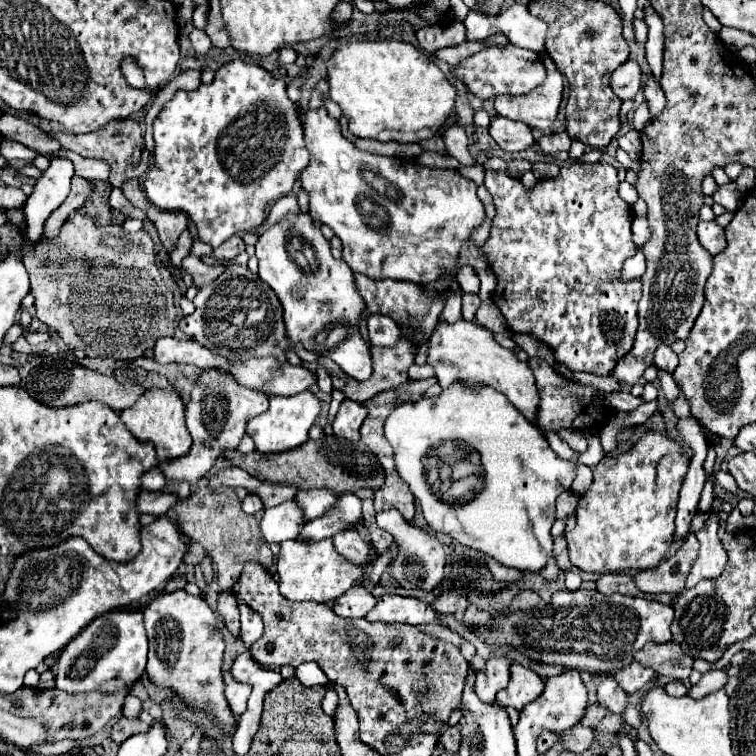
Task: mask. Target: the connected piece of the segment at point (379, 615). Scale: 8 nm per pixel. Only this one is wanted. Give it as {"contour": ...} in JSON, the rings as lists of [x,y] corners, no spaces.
{"contour":[[[385,593],[379,597],[377,607],[373,607],[367,617],[367,621],[399,621],[399,623],[441,623],[437,613],[423,601],[415,597],[403,597],[395,593]]]}

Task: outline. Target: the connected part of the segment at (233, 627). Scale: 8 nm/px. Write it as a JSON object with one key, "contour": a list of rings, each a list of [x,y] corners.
{"contour":[[[221,593],[219,595],[217,613],[221,615],[227,631],[233,637],[239,637],[239,609],[237,609],[237,601],[235,601],[233,593]]]}

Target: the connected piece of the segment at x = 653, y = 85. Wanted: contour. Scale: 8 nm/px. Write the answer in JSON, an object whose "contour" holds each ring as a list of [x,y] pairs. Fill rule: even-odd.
{"contour":[[[649,73],[649,75],[645,77],[643,93],[645,93],[645,99],[647,99],[647,103],[649,103],[651,115],[663,111],[663,107],[665,107],[665,95],[663,95],[663,91],[661,91],[661,87],[659,87],[659,79],[657,79],[653,73]]]}

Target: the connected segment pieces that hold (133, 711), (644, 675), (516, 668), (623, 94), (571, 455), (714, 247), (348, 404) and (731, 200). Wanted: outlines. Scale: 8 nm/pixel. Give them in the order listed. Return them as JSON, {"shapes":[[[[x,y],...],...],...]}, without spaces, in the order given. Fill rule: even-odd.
{"shapes":[[[[129,693],[127,695],[127,699],[125,699],[125,707],[123,707],[123,713],[127,715],[127,717],[137,717],[137,713],[141,711],[141,699],[139,697],[135,697],[133,693]]],[[[633,659],[627,667],[615,673],[615,679],[625,689],[625,693],[635,693],[645,687],[653,679],[653,675],[655,673],[651,671],[651,667],[643,667],[639,661]]],[[[513,663],[511,665],[511,681],[505,689],[497,693],[499,703],[505,707],[515,707],[521,711],[529,701],[535,701],[543,691],[543,681],[531,669]]],[[[627,61],[621,67],[617,67],[617,71],[611,73],[611,89],[615,91],[615,95],[625,101],[625,99],[633,99],[635,93],[639,91],[641,85],[641,69],[635,61]]],[[[545,433],[545,437],[547,437],[551,449],[553,449],[559,457],[563,457],[563,459],[567,459],[567,461],[573,461],[573,459],[579,457],[579,453],[577,453],[577,451],[571,451],[571,447],[567,447],[567,443],[565,443],[557,433]]],[[[701,221],[697,225],[697,237],[699,237],[699,243],[711,253],[711,255],[717,255],[725,249],[725,231],[715,223],[715,221]]],[[[345,399],[335,415],[335,421],[333,421],[335,435],[349,439],[349,441],[357,441],[359,439],[359,427],[363,425],[365,415],[367,415],[367,409],[361,403]]],[[[725,183],[725,185],[719,185],[713,193],[713,199],[715,203],[723,205],[727,211],[737,211],[741,207],[741,193],[737,191],[737,187],[733,189],[731,183]]]]}

